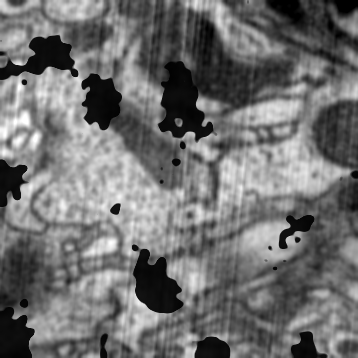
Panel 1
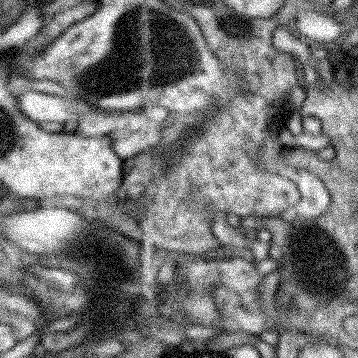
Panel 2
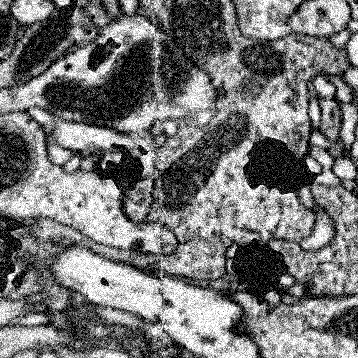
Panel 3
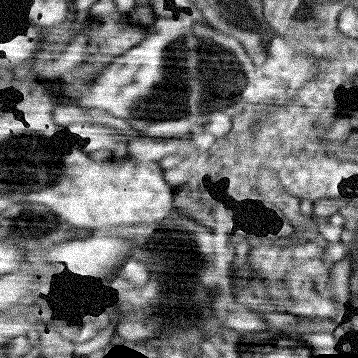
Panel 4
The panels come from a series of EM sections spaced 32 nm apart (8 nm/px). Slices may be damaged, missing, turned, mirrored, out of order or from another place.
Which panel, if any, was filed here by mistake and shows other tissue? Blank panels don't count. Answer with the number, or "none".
none

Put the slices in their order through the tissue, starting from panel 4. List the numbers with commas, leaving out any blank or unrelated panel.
4, 2, 1, 3

